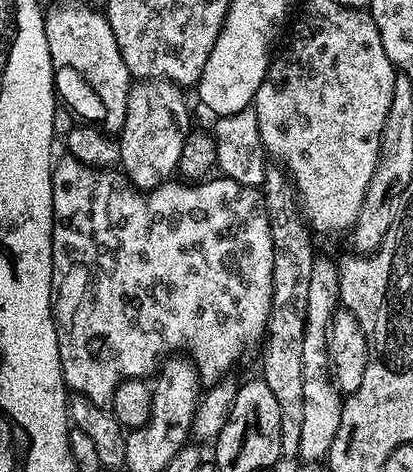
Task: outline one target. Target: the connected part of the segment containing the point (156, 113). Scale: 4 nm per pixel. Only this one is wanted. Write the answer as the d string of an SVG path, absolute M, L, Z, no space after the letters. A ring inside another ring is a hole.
M142 81L132 85L127 114L119 133L119 166L129 183L148 192L166 183L177 169L180 151L191 131L182 89L169 81Z

